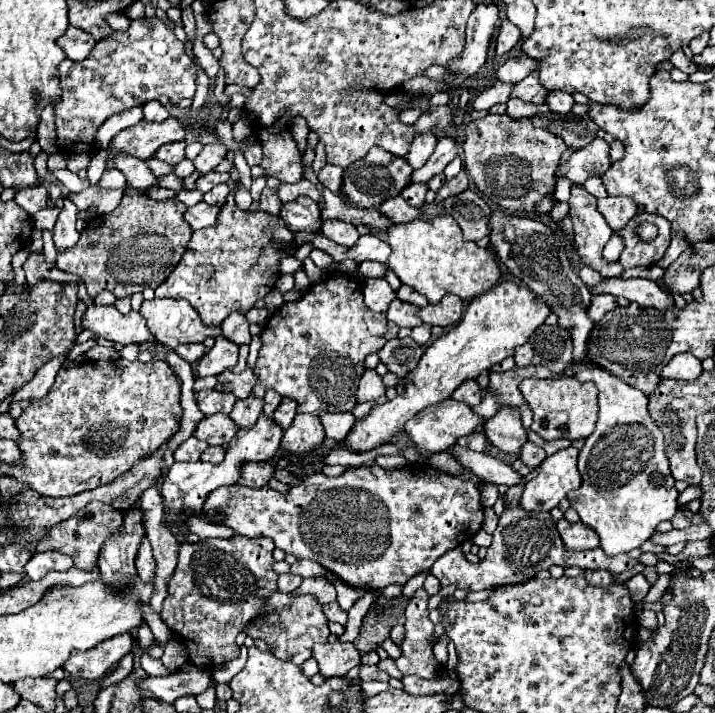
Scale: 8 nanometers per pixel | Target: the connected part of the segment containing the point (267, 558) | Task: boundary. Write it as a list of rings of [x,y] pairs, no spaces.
[[[232,536],[228,540],[216,540],[206,538],[198,540],[194,544],[182,544],[178,552],[178,566],[174,570],[174,576],[168,582],[168,596],[164,600],[164,608],[160,612],[162,620],[182,636],[190,664],[196,668],[204,668],[208,672],[214,672],[212,666],[222,666],[234,658],[240,656],[240,648],[236,646],[236,636],[246,626],[248,620],[256,618],[264,612],[266,598],[274,594],[278,574],[272,570],[274,558],[272,558],[274,544],[268,538],[246,538],[246,536]]]

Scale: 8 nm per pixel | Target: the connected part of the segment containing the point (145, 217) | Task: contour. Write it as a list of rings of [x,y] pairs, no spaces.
[[[126,190],[116,210],[94,216],[86,224],[76,248],[58,254],[56,266],[82,276],[90,298],[96,298],[102,290],[124,298],[146,288],[156,288],[168,278],[188,248],[192,228],[182,226],[184,210],[186,206],[176,198],[150,200],[142,192]]]

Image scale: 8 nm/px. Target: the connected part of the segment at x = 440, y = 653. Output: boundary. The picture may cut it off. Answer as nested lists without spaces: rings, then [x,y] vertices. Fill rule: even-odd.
[[[444,632],[442,634],[442,638],[440,638],[440,642],[436,642],[436,646],[432,648],[434,650],[434,656],[436,656],[436,660],[440,662],[440,664],[446,664],[446,660],[448,660],[448,652],[446,652],[446,646],[448,646],[448,634]]]

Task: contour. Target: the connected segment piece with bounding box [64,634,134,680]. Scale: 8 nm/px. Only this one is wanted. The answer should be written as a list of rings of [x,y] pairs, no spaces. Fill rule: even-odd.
[[[114,636],[112,640],[106,640],[104,644],[98,644],[92,650],[86,652],[72,652],[68,662],[64,664],[64,670],[78,678],[104,678],[110,668],[114,668],[120,658],[124,658],[132,650],[132,636]]]

